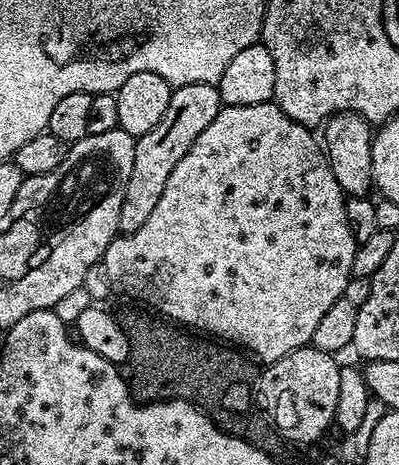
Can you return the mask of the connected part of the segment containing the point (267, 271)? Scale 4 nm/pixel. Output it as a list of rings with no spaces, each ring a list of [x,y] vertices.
[[[274,102],[257,106],[228,104],[220,107],[217,118],[213,118],[213,122],[209,122],[209,126],[201,130],[197,142],[189,146],[189,154],[185,154],[185,158],[181,158],[181,162],[173,166],[173,174],[169,174],[169,182],[165,182],[165,194],[161,194],[157,207],[153,209],[153,214],[149,214],[145,226],[141,226],[141,230],[136,232],[116,236],[105,250],[101,269],[108,276],[109,283],[123,288],[127,296],[139,296],[140,305],[148,304],[143,306],[162,314],[168,321],[178,322],[191,330],[202,330],[220,341],[242,346],[256,361],[263,360],[264,365],[269,365],[285,358],[285,354],[293,350],[308,347],[313,338],[313,330],[317,330],[329,306],[344,299],[347,283],[352,277],[353,254],[357,247],[357,241],[349,230],[349,218],[345,218],[347,202],[348,197],[341,186],[337,186],[337,178],[333,178],[333,170],[312,129],[293,122],[293,118],[289,118],[289,114],[282,112]]]

